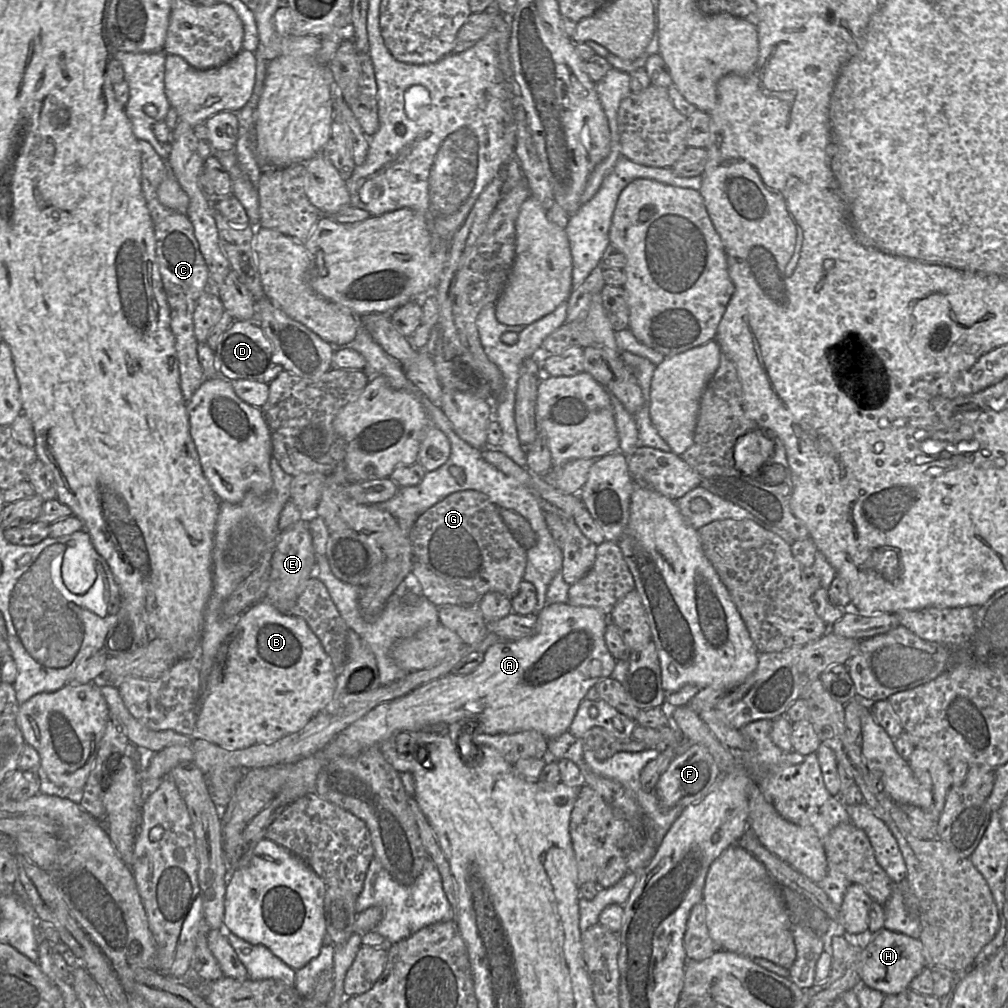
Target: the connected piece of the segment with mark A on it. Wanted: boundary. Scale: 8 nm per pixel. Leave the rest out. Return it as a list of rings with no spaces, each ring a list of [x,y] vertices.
[[[567,603],[546,605],[537,613],[536,628],[532,635],[518,640],[503,641],[489,647],[478,668],[468,675],[449,673],[423,684],[409,693],[383,702],[360,719],[338,733],[324,748],[295,763],[262,767],[270,771],[268,788],[277,795],[284,795],[291,801],[316,792],[317,777],[321,769],[338,756],[355,757],[372,746],[378,746],[395,733],[401,731],[422,731],[432,726],[450,725],[462,720],[462,725],[471,725],[477,734],[513,734],[535,730],[547,739],[567,731],[588,690],[600,680],[611,677],[616,659],[609,652],[604,634],[609,616],[594,607],[573,606]]]

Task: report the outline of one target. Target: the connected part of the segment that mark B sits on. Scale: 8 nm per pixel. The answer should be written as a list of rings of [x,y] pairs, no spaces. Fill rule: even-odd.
[[[266,600],[255,603],[238,617],[232,633],[213,657],[204,681],[202,668],[203,656],[199,645],[201,696],[196,734],[226,750],[271,744],[301,731],[331,702],[338,675],[331,658],[307,622],[301,617],[280,612]]]

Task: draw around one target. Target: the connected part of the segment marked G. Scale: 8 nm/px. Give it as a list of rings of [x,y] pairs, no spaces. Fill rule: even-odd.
[[[463,490],[455,492],[426,510],[416,519],[410,532],[410,539],[414,558],[451,586],[466,606],[477,606],[478,601],[488,592],[498,592],[511,599],[511,597],[518,591],[519,584],[523,580],[527,563],[527,549],[518,543],[509,528],[504,523],[500,515],[500,508],[493,504],[485,494],[476,490]]]

